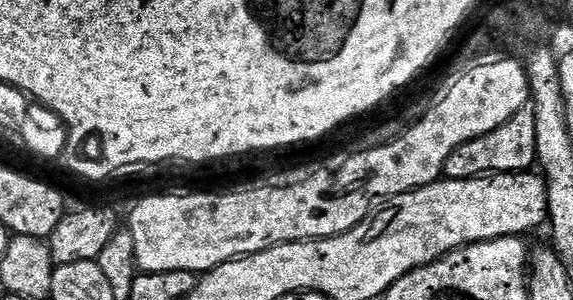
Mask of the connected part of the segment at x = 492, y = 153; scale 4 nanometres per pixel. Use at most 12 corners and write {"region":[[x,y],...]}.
{"region":[[527,106],[448,157],[447,180],[535,167],[536,118]]}

